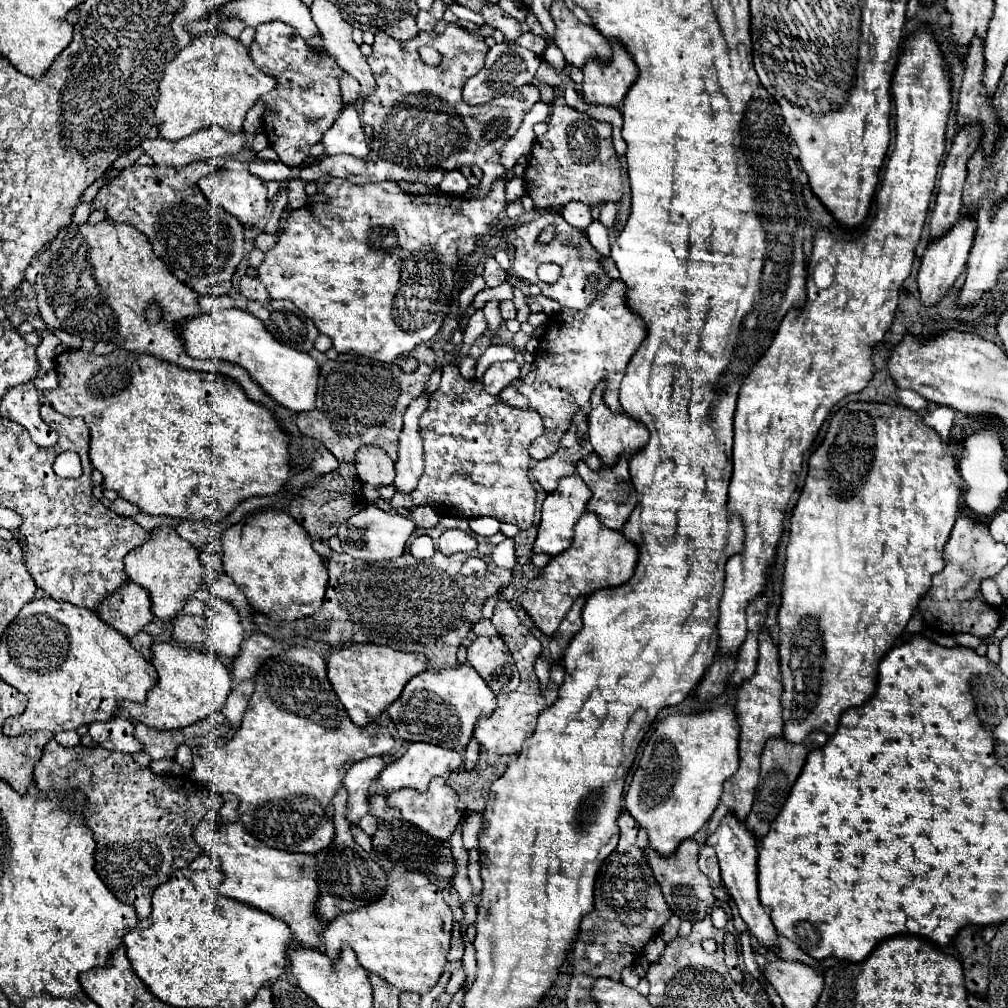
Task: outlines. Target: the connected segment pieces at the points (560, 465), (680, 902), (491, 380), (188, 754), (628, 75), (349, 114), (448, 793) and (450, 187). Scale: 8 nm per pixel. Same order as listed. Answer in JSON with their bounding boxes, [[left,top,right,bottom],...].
[[532,411,602,493],[648,839,714,923],[482,361,520,395],[176,745,192,771],[582,43,638,107],[322,105,370,159],[388,777,466,843],[440,171,468,195]]

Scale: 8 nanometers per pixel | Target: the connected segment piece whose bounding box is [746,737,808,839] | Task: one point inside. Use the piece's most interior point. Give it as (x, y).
(782, 762)

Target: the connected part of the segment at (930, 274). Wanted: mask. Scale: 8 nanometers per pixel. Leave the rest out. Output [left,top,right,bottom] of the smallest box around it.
[918,215,976,307]

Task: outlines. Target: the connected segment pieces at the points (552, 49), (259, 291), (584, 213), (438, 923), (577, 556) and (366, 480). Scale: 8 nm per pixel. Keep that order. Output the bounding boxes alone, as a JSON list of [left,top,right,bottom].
[[542,45,566,71],[240,275,270,301],[562,201,592,229],[322,849,452,993],[518,513,638,637],[356,445,394,505]]

